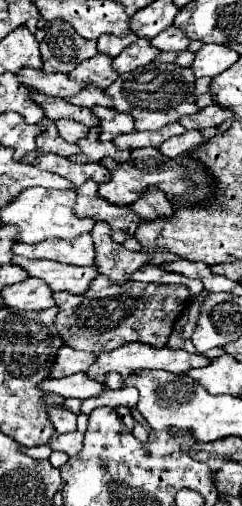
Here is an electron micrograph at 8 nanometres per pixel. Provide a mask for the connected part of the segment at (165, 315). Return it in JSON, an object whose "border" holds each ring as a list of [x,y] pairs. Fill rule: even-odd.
{"border":[[[96,276],[90,288],[80,294],[54,292],[58,314],[54,318],[56,330],[66,346],[100,354],[120,348],[128,342],[142,342],[154,348],[166,348],[168,336],[174,330],[176,318],[186,310],[190,294],[184,286],[160,286],[142,282],[110,284],[106,276]]]}

